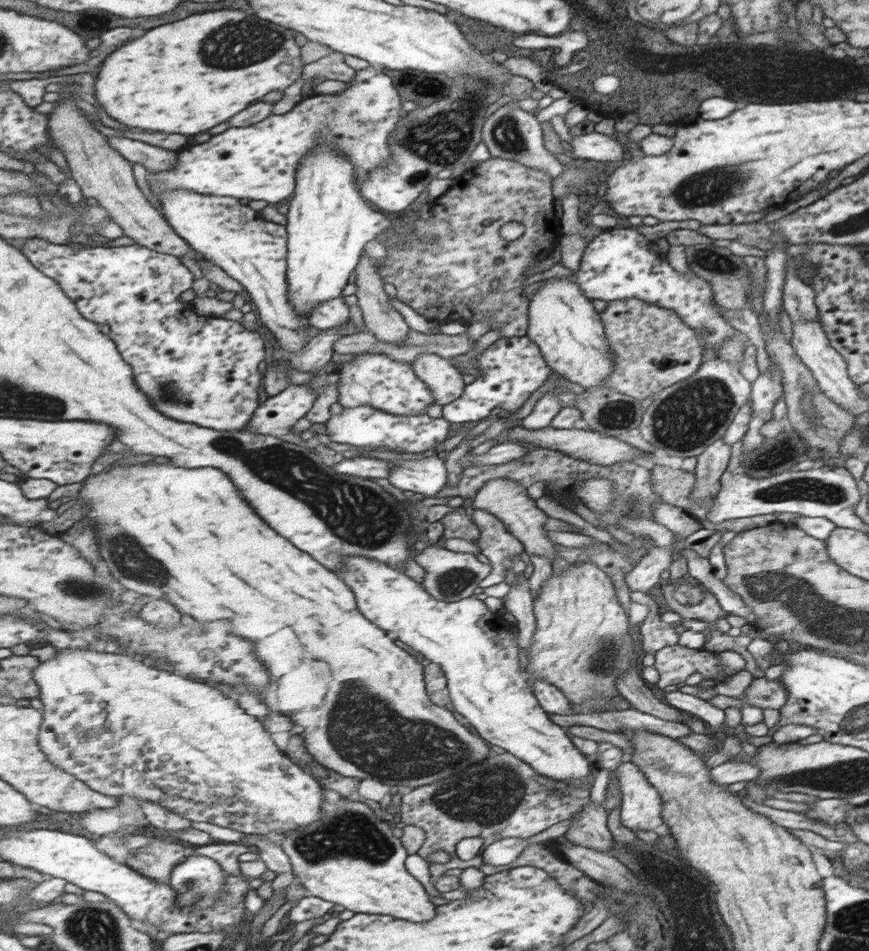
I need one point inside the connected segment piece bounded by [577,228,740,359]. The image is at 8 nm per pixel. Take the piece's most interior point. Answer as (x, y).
(616, 265)

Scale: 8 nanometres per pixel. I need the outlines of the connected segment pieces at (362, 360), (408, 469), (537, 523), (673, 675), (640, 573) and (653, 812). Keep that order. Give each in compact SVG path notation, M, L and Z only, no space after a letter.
M359 353L355 359L340 366L335 374L335 379L339 381L339 403L344 408L358 408L370 405L382 412L396 416L416 416L424 415L426 409L434 403L432 392L428 390L428 384L420 378L414 371L413 365L404 361L397 361L389 357L386 353Z
M433 455L420 460L388 460L394 463L394 470L385 482L407 493L420 493L427 497L434 495L447 483L447 470L442 455Z
M496 477L489 480L473 498L473 507L485 510L499 518L507 528L507 532L510 532L523 544L525 555L537 554L552 561L556 558L555 543L550 541L548 532L544 530L544 523L548 520L548 515L536 507L535 500L526 494L524 484L520 484L516 479Z
M666 646L655 654L654 666L660 673L656 686L661 689L672 684L686 682L689 676L699 673L704 680L725 681L732 677L722 677L722 667L717 655L703 649L691 649L685 646Z
M654 546L640 559L638 565L632 567L632 570L625 574L624 581L630 591L650 593L654 586L662 584L660 574L668 570L672 561L673 548L671 546Z
M622 761L615 774L621 790L622 824L634 832L653 831L664 824L664 800L643 770L636 763Z

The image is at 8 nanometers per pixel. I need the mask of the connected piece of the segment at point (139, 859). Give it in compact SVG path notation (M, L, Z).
M164 837L154 838L150 846L138 848L127 864L158 883L168 883L172 880L174 869L190 853L191 850L184 844L164 842Z

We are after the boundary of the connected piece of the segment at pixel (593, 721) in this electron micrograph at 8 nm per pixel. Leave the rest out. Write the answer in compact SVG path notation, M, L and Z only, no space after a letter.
M628 709L618 711L602 711L601 713L576 713L576 716L564 716L564 726L585 726L600 730L625 732L625 730L647 730L660 736L679 739L694 733L692 728L678 721L662 720L641 710Z

